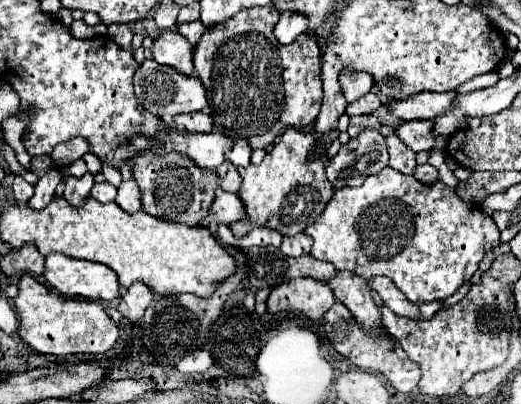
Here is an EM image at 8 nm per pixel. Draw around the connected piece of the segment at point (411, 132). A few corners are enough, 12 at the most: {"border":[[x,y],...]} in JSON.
{"border":[[431,120],[401,122],[395,134],[413,152],[445,152],[447,138],[435,138]]}

